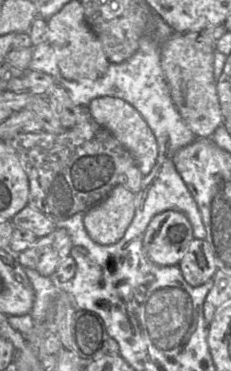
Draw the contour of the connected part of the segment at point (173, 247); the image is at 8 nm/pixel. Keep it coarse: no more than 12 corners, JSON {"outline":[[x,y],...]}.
{"outline":[[186,215],[150,220],[143,248],[153,263],[178,266],[193,239]]}

